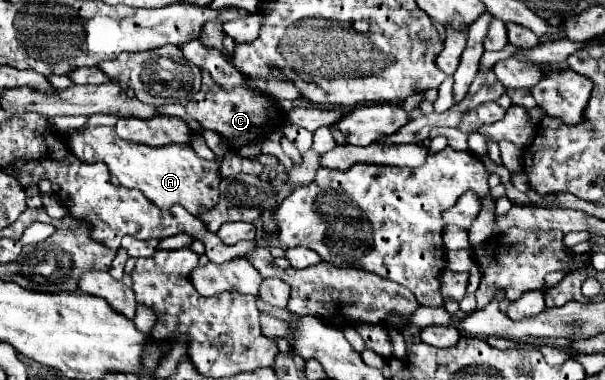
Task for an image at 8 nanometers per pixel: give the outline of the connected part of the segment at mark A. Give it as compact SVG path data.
M90 127L84 131L68 131L68 145L72 153L82 163L104 161L112 175L118 177L120 185L134 187L142 191L160 209L170 209L170 205L184 205L190 213L200 215L206 209L214 209L220 197L220 173L216 161L206 161L196 155L190 145L162 145L150 147L132 141L118 139L112 127Z

